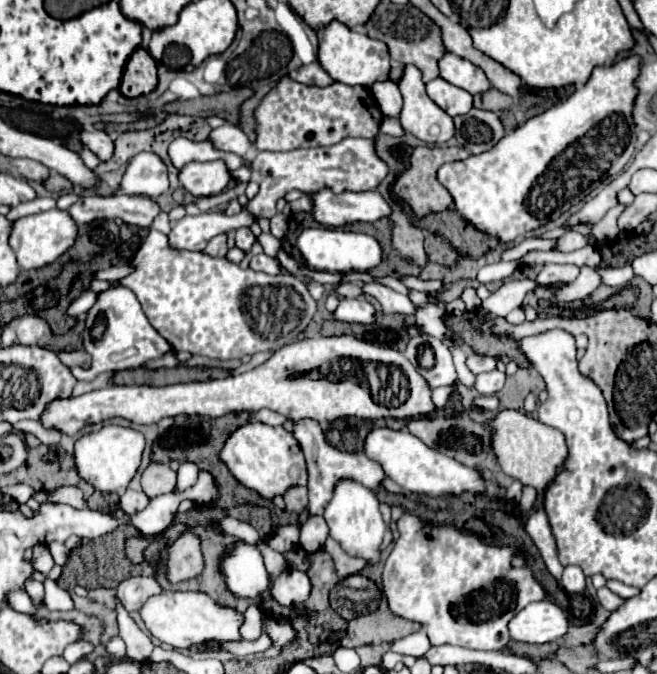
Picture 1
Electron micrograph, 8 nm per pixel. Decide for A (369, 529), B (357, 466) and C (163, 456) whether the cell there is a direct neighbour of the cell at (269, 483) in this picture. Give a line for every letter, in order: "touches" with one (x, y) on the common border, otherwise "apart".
A: apart
B: touches (304, 456)
C: touches (233, 474)

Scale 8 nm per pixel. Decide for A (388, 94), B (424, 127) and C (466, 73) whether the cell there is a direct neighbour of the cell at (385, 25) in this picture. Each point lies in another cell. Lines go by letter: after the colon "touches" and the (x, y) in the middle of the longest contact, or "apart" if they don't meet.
A: apart
B: touches (421, 73)
C: touches (440, 62)

